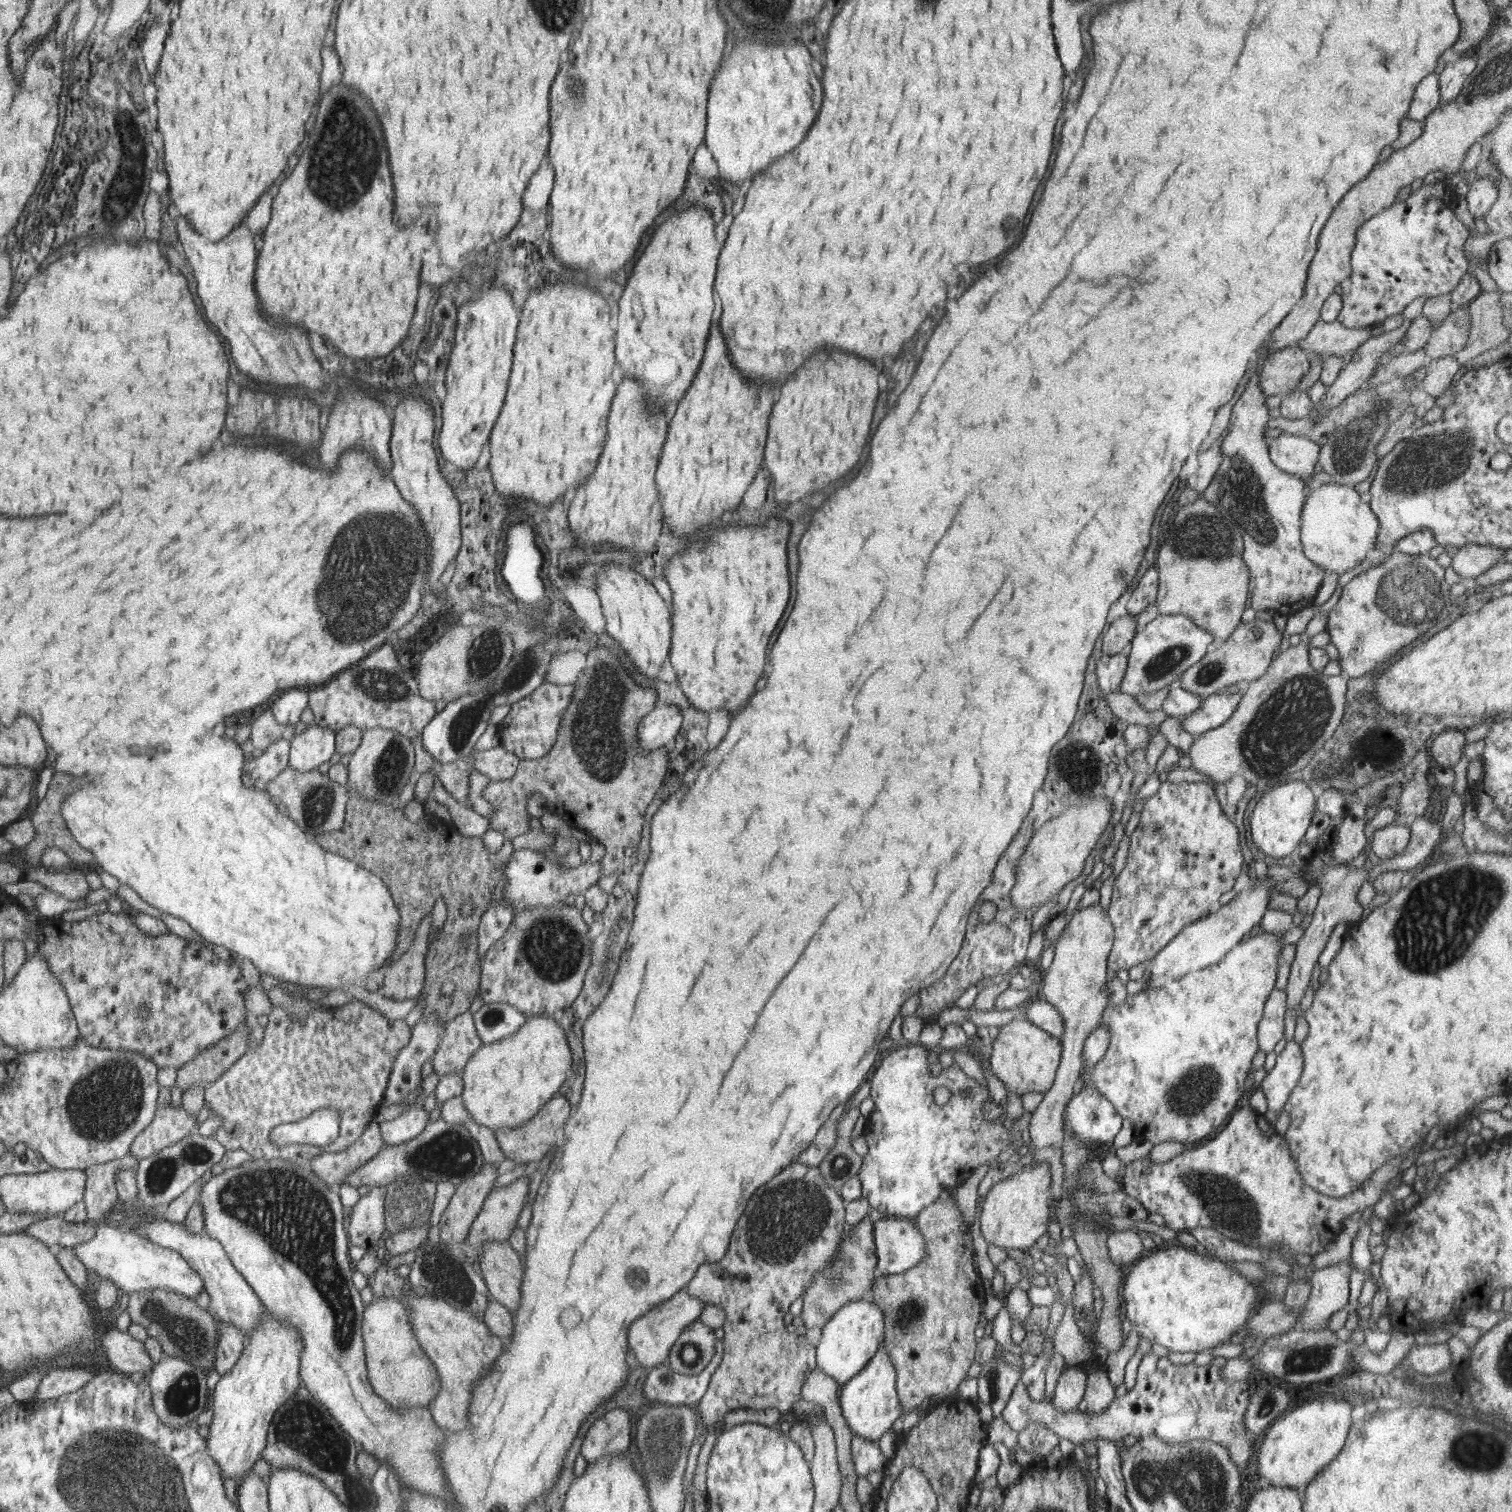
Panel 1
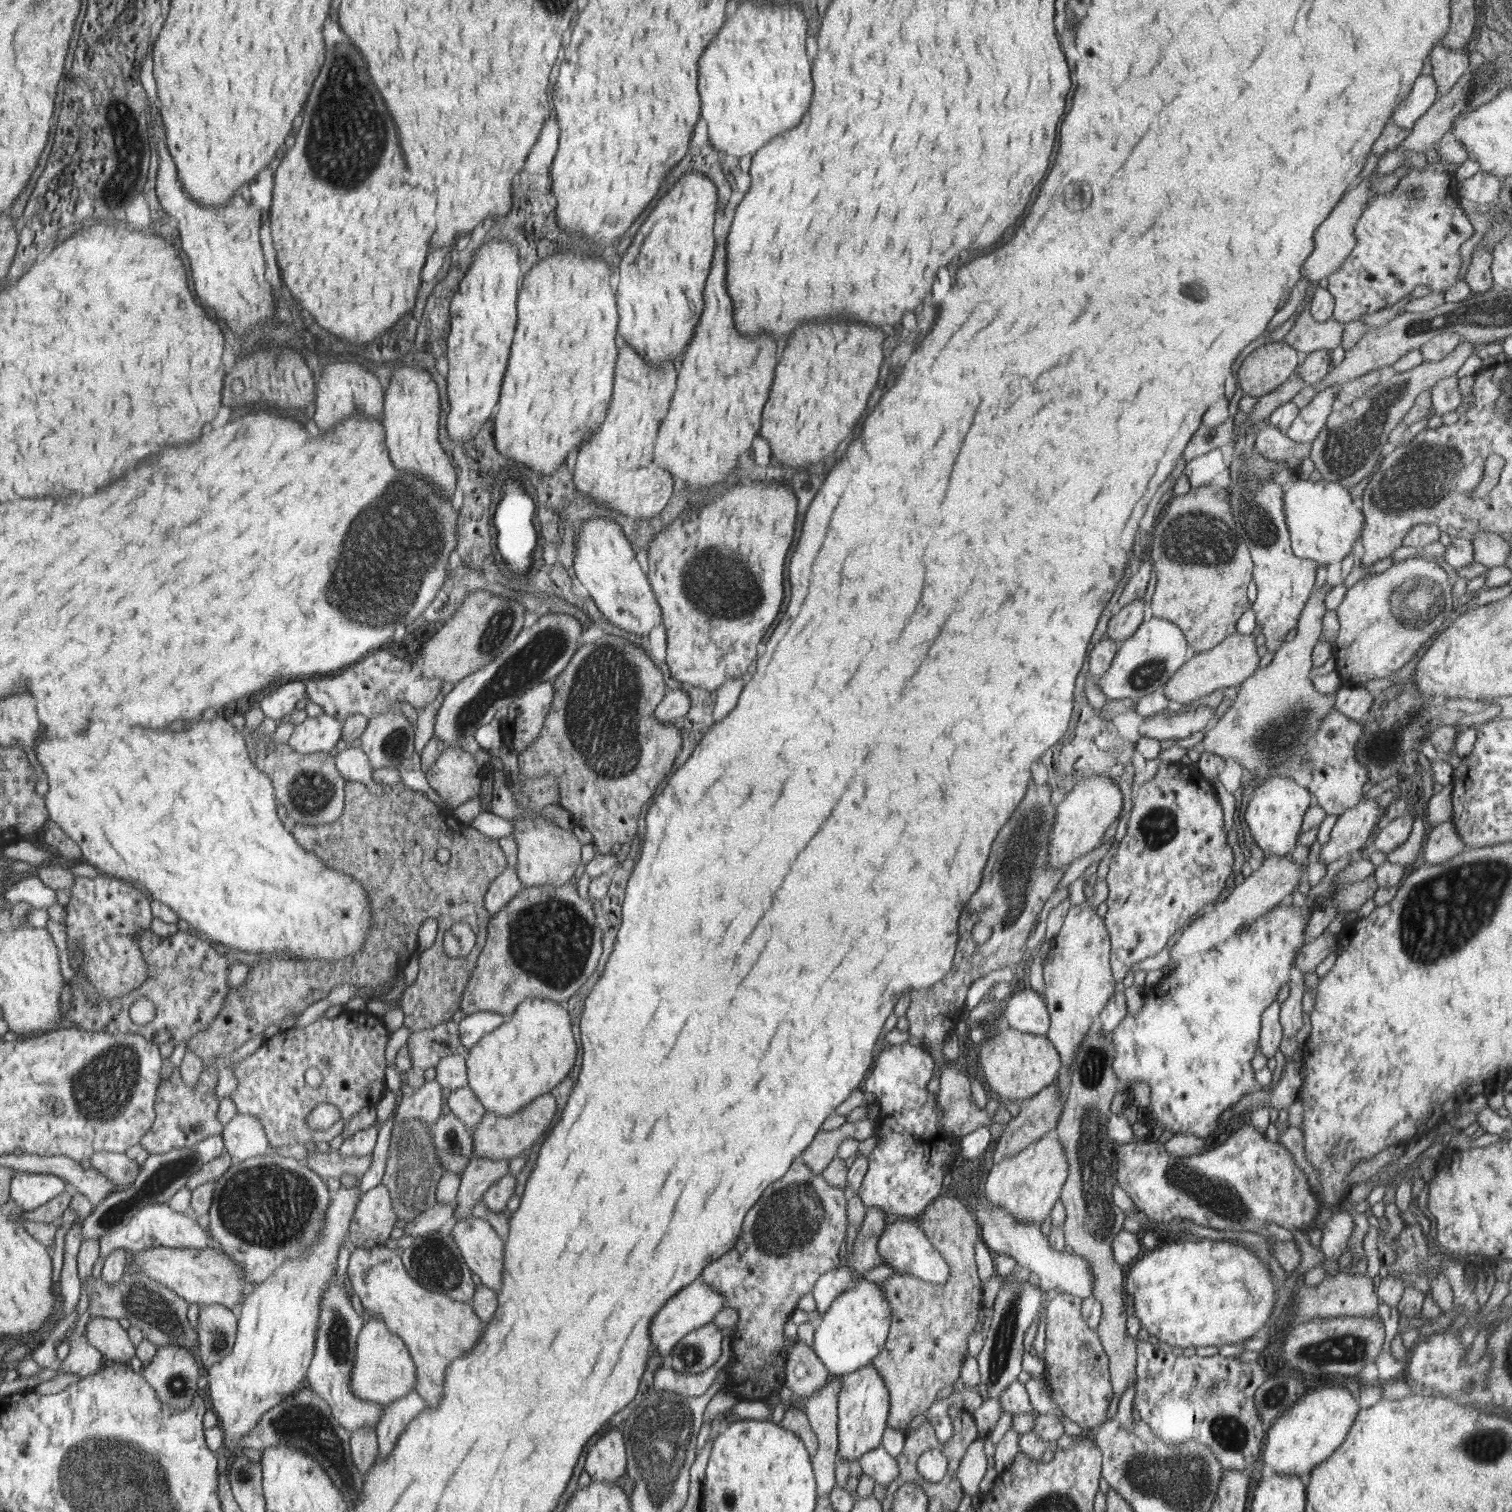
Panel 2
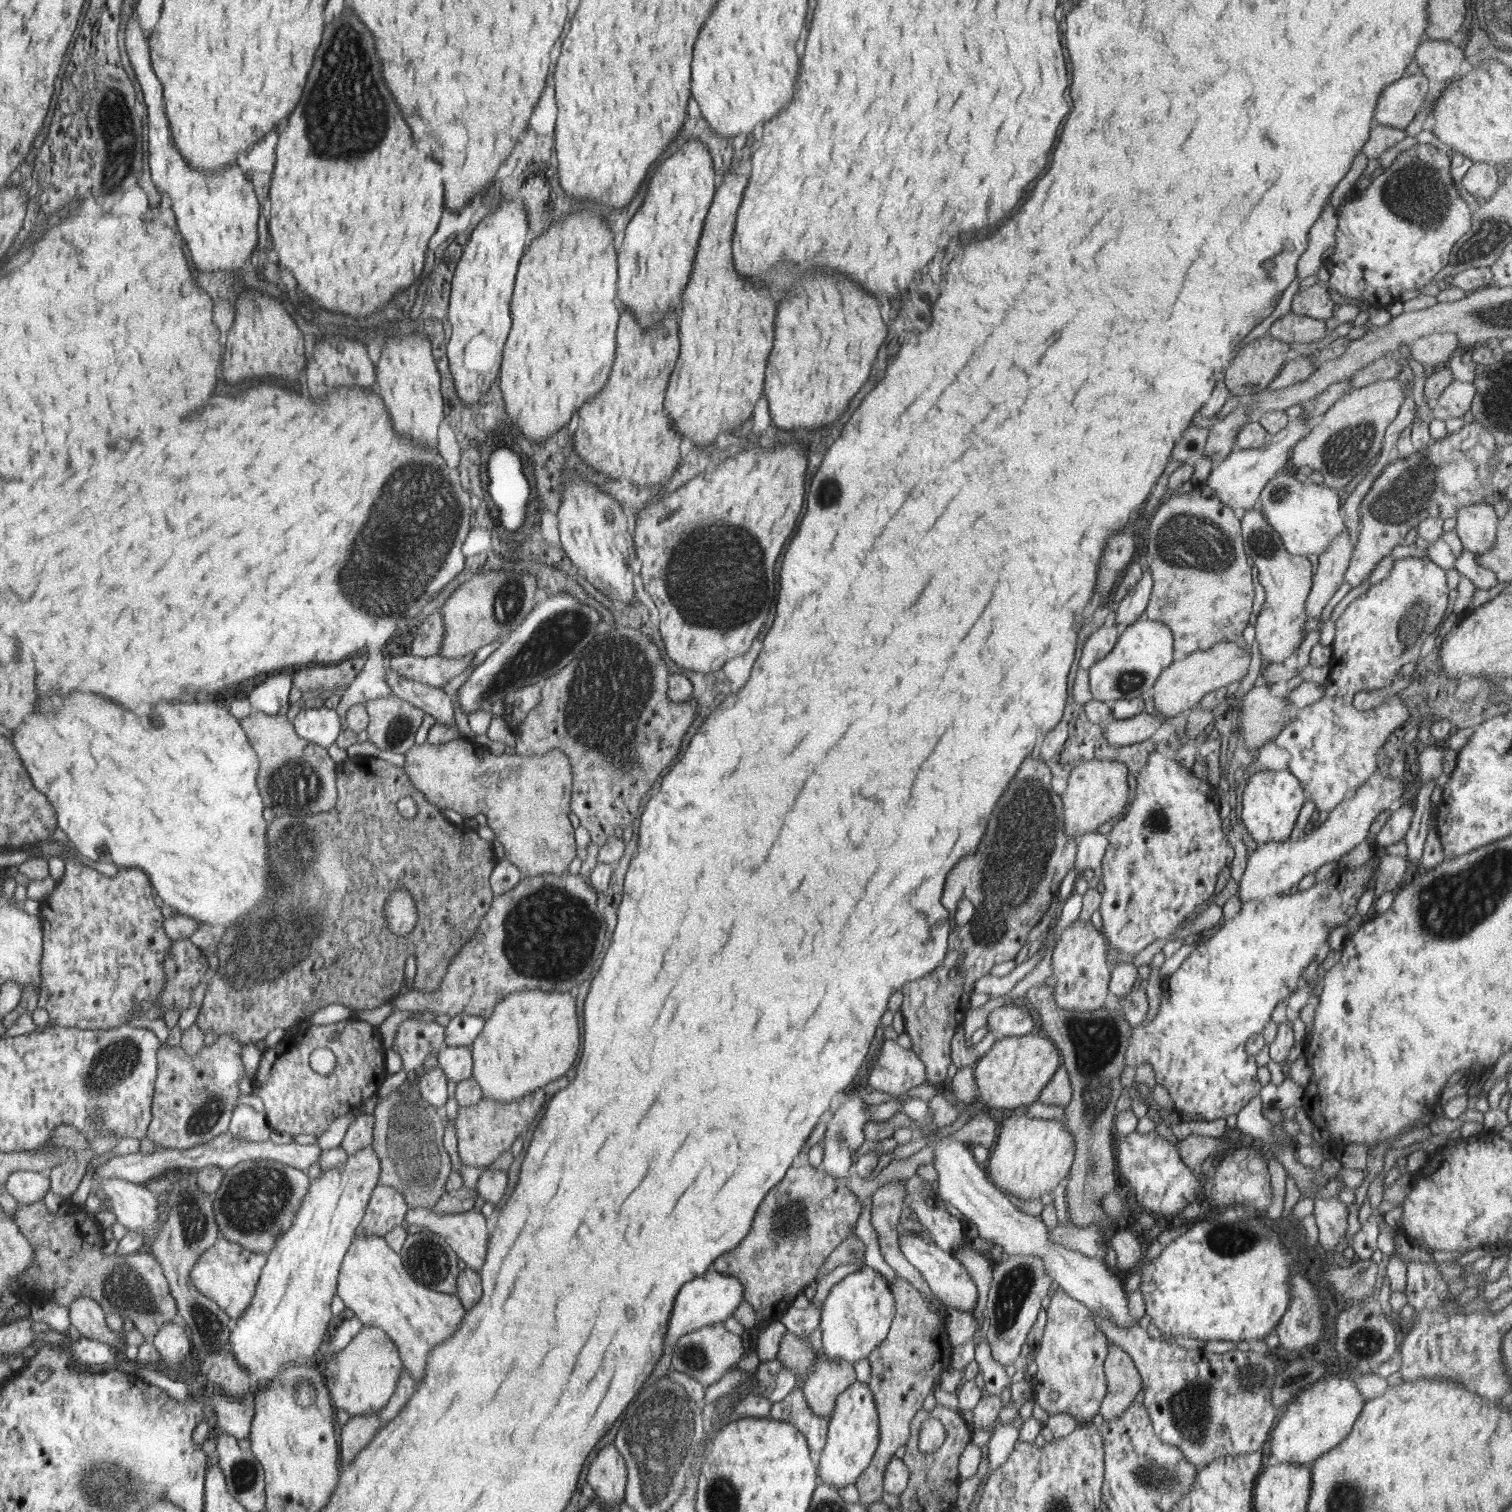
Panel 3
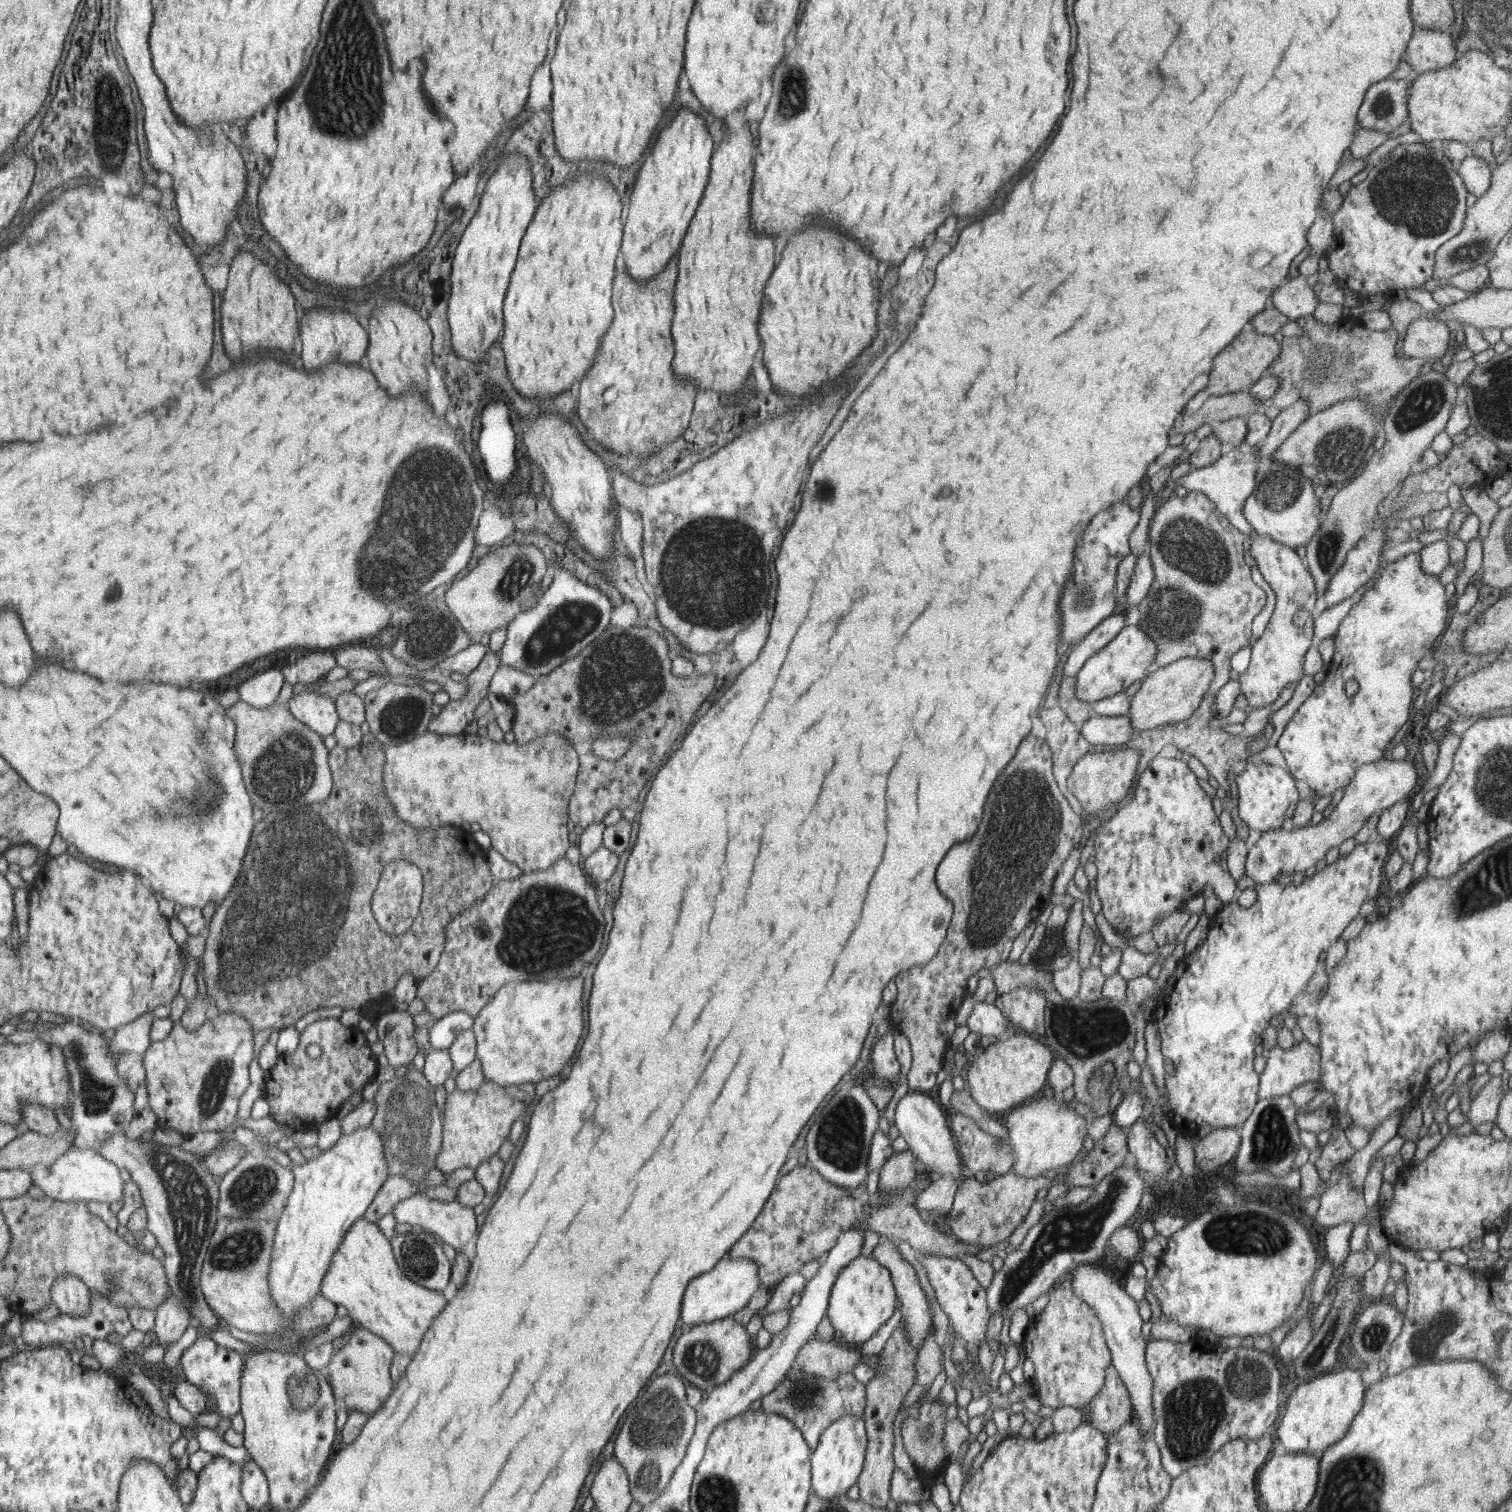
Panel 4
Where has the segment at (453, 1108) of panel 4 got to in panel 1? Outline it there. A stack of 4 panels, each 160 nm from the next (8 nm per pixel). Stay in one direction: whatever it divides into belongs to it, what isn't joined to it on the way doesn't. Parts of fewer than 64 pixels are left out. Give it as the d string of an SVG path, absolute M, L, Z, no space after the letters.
M557 1095L548 1101L525 1125L494 1130L494 1134L497 1136L498 1144L506 1158L510 1158L517 1164L528 1163L534 1165L554 1148L556 1132L558 1132L558 1128L563 1128L565 1122L569 1120L570 1114L571 1108L568 1099Z

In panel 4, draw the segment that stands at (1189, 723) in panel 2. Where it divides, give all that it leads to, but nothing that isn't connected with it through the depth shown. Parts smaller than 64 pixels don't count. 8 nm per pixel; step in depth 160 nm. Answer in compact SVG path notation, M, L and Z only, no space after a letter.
M1094 716L1080 728L1080 734L1095 748L1118 748L1130 742L1130 737L1139 733L1130 726L1131 718L1122 716Z

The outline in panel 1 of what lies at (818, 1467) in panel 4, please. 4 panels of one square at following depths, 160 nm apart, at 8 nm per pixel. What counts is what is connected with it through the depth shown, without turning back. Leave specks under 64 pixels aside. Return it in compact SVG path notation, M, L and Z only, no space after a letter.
M881 1347L871 1361L844 1384L839 1399L843 1417L847 1420L852 1434L859 1434L859 1437L866 1437L871 1441L880 1440L881 1436L892 1428L894 1421L902 1416L903 1410L898 1398L896 1379L892 1359L888 1358L886 1350Z

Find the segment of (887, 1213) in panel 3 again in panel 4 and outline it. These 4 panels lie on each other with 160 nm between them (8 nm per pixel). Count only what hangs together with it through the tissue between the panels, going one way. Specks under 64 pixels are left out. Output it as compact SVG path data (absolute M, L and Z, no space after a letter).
M910 1150L894 1152L878 1170L879 1192L897 1192L915 1184L920 1167L917 1158Z

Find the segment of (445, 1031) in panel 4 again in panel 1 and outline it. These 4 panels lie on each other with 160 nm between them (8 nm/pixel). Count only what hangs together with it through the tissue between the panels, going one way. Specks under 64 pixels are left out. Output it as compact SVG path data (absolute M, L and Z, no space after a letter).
M493 1002L483 1005L473 1014L473 1019L480 1040L490 1044L512 1036L525 1025L528 1016L522 1014L516 1006Z

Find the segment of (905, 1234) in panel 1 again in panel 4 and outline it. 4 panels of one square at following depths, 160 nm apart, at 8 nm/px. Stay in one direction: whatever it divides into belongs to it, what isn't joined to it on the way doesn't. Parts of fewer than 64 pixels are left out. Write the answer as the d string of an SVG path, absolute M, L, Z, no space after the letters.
M917 1254L917 1259L926 1270L938 1304L949 1318L950 1329L960 1334L965 1344L972 1342L979 1347L980 1342L986 1342L984 1337L988 1328L988 1320L992 1316L987 1305L986 1290L977 1283L966 1263L954 1257L946 1258L946 1256L932 1254L926 1254L923 1257Z

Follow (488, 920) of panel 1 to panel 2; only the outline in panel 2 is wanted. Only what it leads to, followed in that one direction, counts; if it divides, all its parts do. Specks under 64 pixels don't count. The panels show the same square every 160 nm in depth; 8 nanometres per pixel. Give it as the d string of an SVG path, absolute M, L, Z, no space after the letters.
M506 867L506 870L490 885L489 892L485 894L486 907L491 918L496 916L499 910L504 909L522 888L524 884L518 879L517 871Z

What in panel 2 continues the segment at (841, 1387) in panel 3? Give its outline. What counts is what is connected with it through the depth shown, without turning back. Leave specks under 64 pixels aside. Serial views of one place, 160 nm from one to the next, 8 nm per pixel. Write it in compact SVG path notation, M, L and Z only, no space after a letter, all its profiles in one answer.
M838 1377L837 1380L830 1379L818 1392L814 1392L810 1398L801 1402L810 1426L816 1433L816 1438L818 1439L816 1454L811 1457L817 1485L817 1496L822 1496L823 1494L829 1495L834 1485L836 1485L835 1463L839 1454L837 1400L842 1386L841 1380L842 1377Z

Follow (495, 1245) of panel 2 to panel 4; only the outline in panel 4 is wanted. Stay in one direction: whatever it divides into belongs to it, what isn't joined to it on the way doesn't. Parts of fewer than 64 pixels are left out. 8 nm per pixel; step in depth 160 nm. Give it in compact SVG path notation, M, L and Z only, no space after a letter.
M414 1194L412 1197L400 1200L394 1205L394 1218L396 1224L409 1224L414 1229L429 1231L438 1234L443 1243L450 1245L456 1252L464 1252L466 1245L478 1232L478 1220L474 1210L470 1207L460 1205L458 1201L441 1202L437 1198L428 1198L425 1194Z

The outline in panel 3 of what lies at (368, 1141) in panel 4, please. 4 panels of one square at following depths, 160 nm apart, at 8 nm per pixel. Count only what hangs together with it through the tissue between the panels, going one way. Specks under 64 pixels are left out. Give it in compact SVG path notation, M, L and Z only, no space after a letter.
M371 1146L348 1155L346 1162L336 1169L322 1170L322 1175L312 1180L309 1193L297 1211L293 1226L282 1235L268 1254L257 1292L246 1313L237 1318L228 1345L237 1356L237 1362L248 1370L250 1378L254 1378L256 1386L269 1384L291 1362L308 1362L308 1356L318 1350L328 1322L332 1320L330 1302L336 1294L336 1284L340 1281L340 1264L344 1264L344 1254L349 1252L348 1248L353 1244L352 1238L357 1236L357 1228L365 1217L373 1190L380 1184L379 1178L380 1161Z

